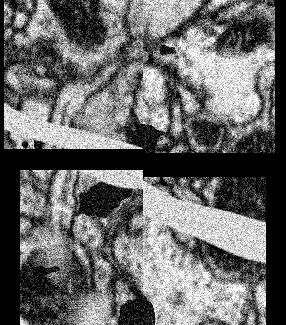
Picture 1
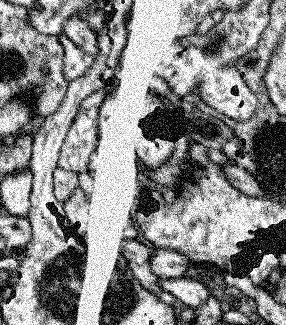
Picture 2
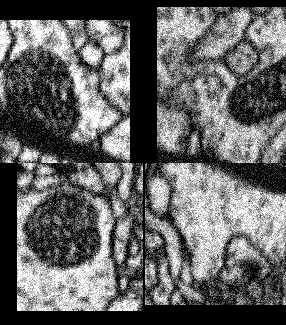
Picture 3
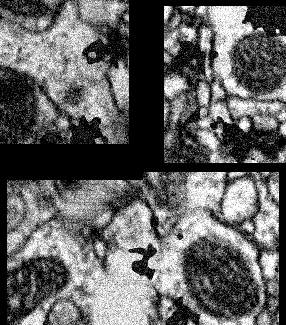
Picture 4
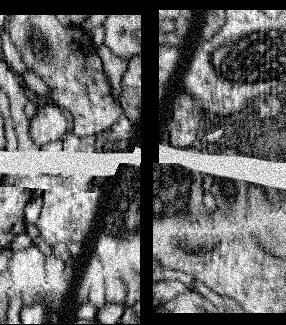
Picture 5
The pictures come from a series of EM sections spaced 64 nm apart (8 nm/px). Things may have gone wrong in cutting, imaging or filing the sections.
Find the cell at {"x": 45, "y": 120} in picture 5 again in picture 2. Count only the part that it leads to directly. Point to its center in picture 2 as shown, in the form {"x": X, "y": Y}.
{"x": 16, "y": 191}

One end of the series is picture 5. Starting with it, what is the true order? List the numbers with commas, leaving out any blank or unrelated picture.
5, 4, 3, 1, 2

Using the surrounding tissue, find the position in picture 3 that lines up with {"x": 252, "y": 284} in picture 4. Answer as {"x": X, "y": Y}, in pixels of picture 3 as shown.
{"x": 8, "y": 92}

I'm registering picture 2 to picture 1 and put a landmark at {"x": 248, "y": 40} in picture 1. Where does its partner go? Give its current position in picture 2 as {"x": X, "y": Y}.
{"x": 227, "y": 40}

